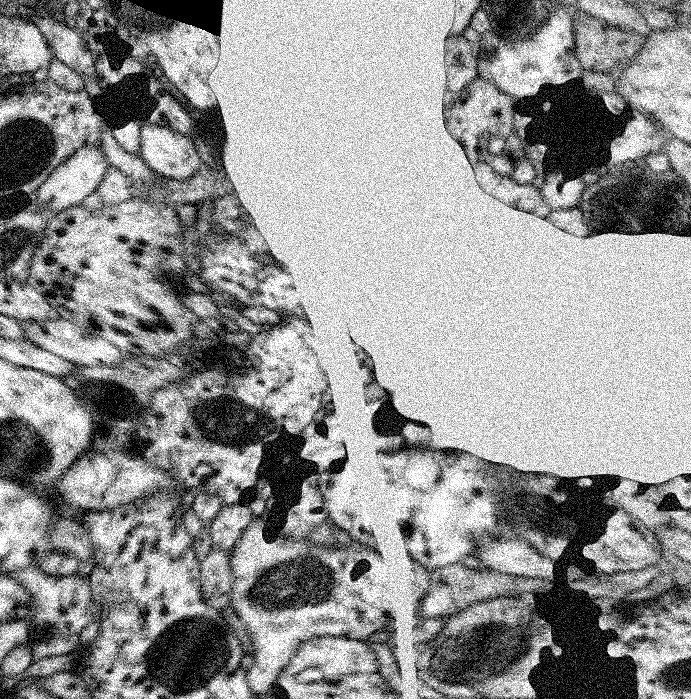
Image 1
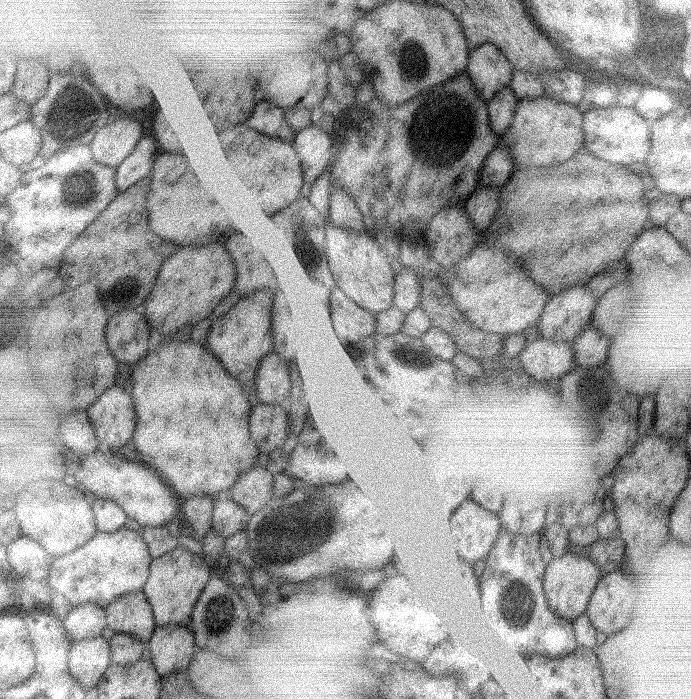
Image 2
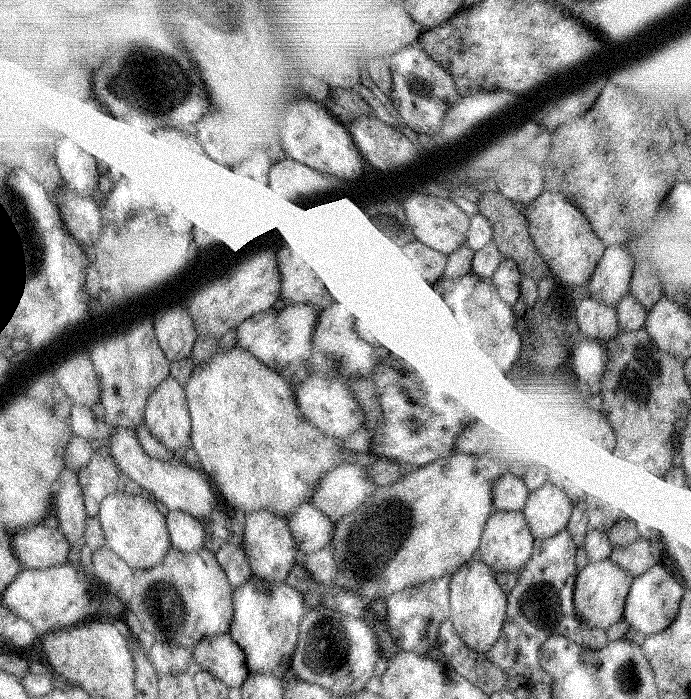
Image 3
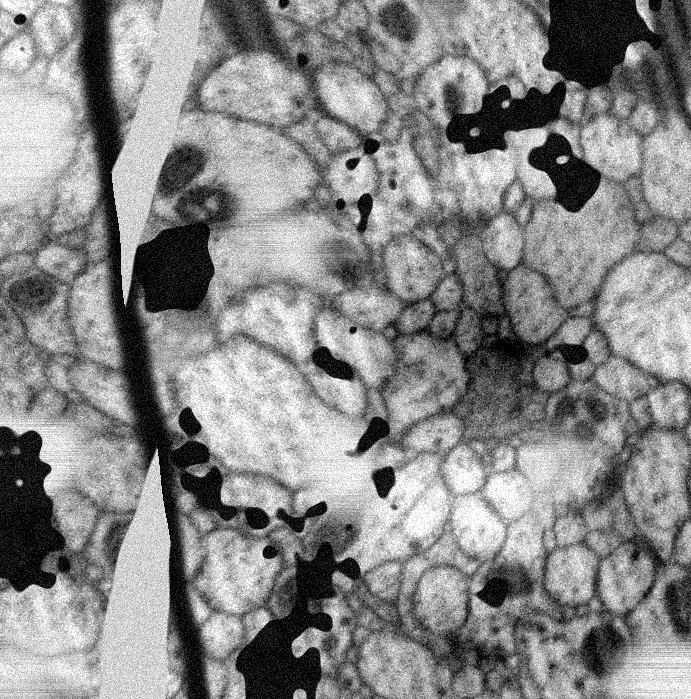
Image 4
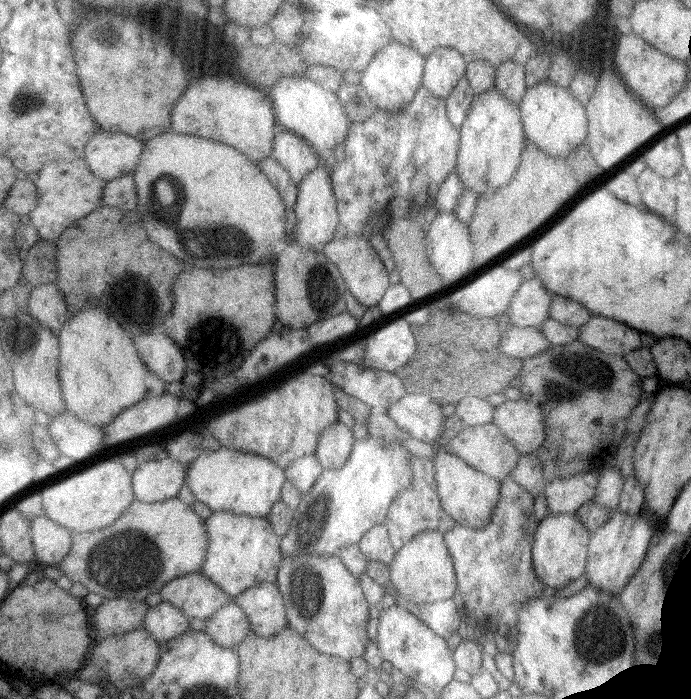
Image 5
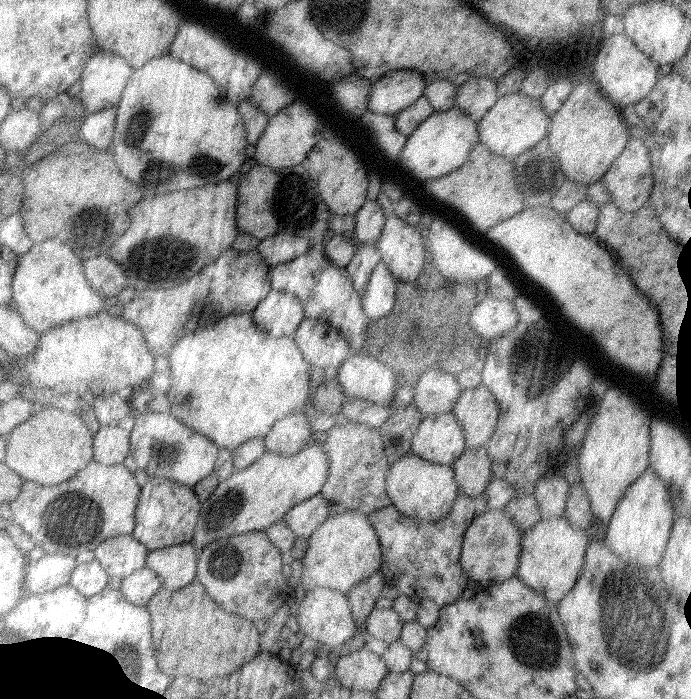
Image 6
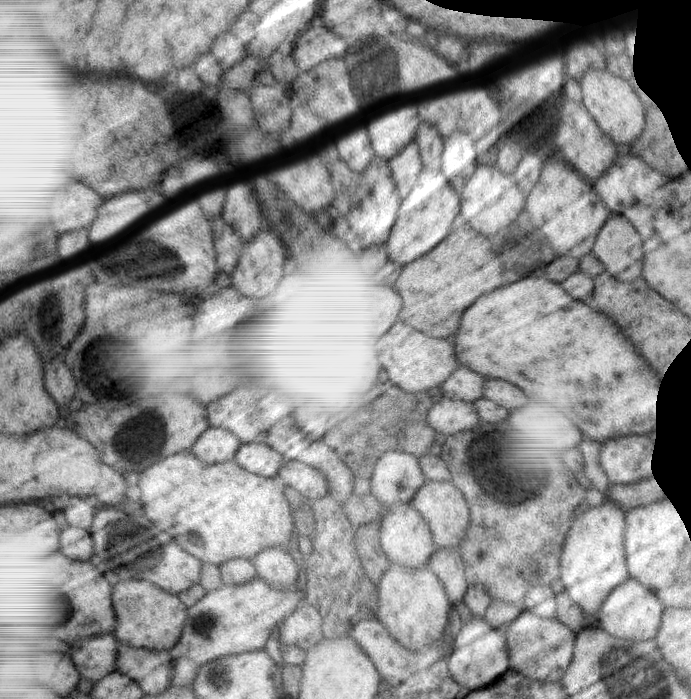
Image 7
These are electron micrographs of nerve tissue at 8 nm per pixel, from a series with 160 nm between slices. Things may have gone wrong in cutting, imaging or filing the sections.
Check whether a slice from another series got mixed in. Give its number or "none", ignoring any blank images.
1

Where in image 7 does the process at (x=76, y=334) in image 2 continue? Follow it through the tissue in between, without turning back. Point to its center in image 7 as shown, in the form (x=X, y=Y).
(x=12, y=396)

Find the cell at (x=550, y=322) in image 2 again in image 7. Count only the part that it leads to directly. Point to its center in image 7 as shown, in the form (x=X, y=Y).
(x=462, y=387)

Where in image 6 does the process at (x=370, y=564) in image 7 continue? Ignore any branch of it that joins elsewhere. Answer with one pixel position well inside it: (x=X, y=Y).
(x=396, y=432)

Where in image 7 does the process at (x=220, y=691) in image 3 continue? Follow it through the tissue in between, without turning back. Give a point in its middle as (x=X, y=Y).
(x=57, y=671)

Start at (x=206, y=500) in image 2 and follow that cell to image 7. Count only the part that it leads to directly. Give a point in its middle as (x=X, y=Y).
(x=134, y=547)

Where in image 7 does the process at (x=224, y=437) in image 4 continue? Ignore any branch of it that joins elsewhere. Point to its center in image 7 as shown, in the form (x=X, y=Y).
(x=216, y=512)

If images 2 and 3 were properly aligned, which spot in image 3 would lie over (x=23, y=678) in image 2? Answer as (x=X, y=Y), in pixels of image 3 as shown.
(x=119, y=689)

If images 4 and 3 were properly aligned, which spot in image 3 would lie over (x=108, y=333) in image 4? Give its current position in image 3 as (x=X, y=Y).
(x=120, y=377)

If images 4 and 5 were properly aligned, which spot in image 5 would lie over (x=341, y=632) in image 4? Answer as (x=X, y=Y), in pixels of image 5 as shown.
(x=344, y=600)

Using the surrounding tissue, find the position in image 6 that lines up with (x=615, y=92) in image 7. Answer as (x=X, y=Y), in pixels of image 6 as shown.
(x=661, y=25)

